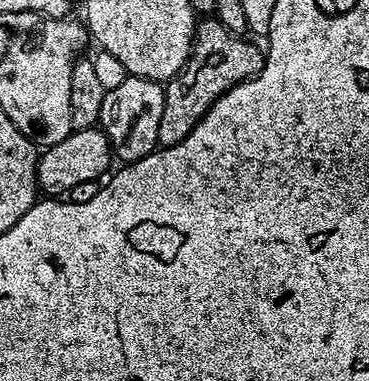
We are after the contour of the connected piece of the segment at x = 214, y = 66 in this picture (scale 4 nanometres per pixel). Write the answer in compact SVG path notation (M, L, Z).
M206 18L203 20L206 21L203 24L201 21L197 25L194 34L194 48L190 51L190 57L185 68L178 75L173 76L165 85L164 115L160 118L160 134L158 135L159 145L163 148L171 148L179 144L200 122L200 118L206 116L206 112L229 88L245 80L250 80L256 74L260 74L260 70L264 70L264 66L266 65L265 51L261 47L258 49L254 45L257 43L253 39L228 30L228 26L224 26L216 18Z

